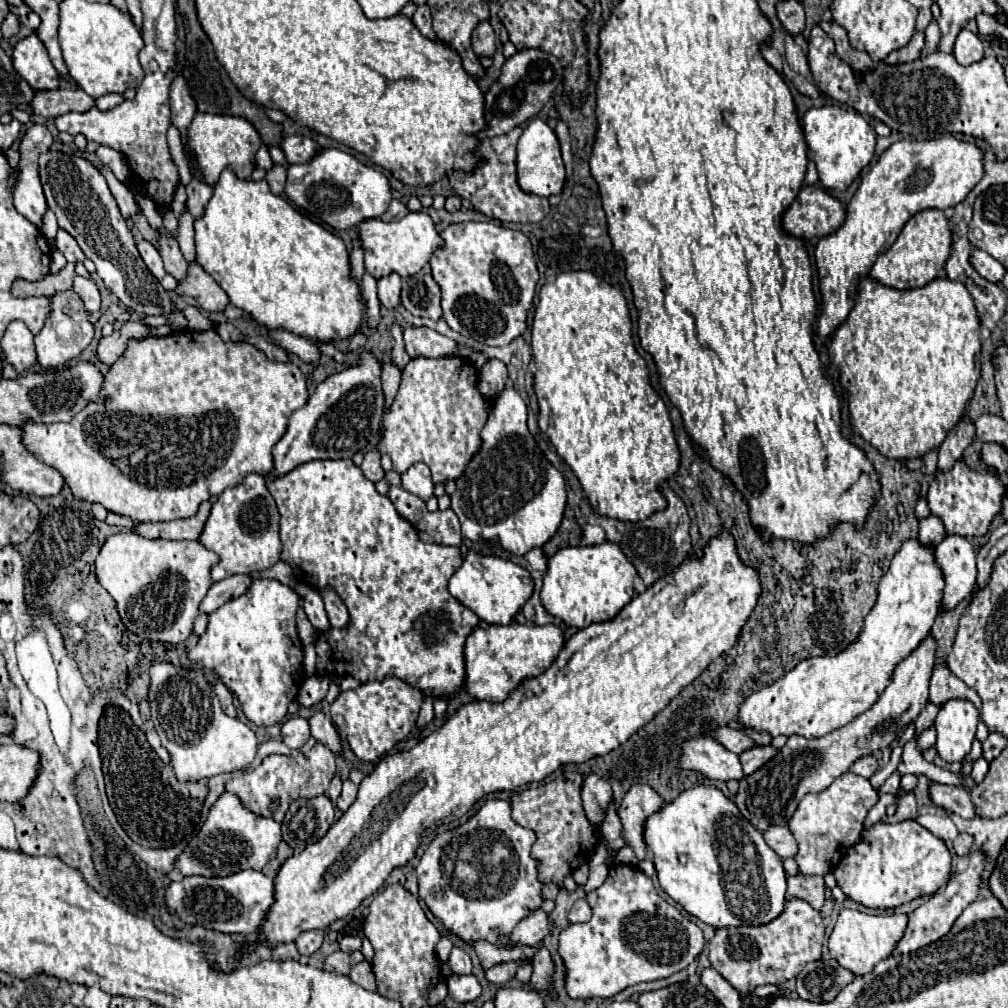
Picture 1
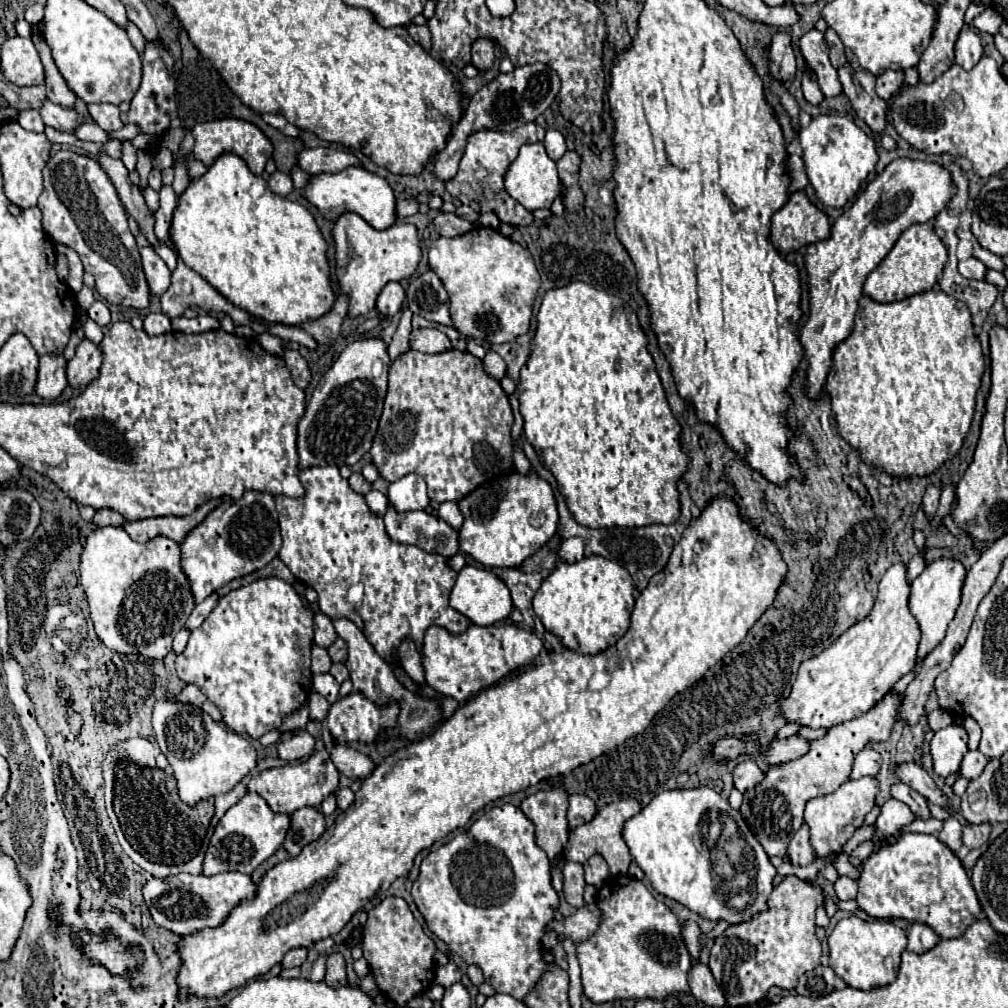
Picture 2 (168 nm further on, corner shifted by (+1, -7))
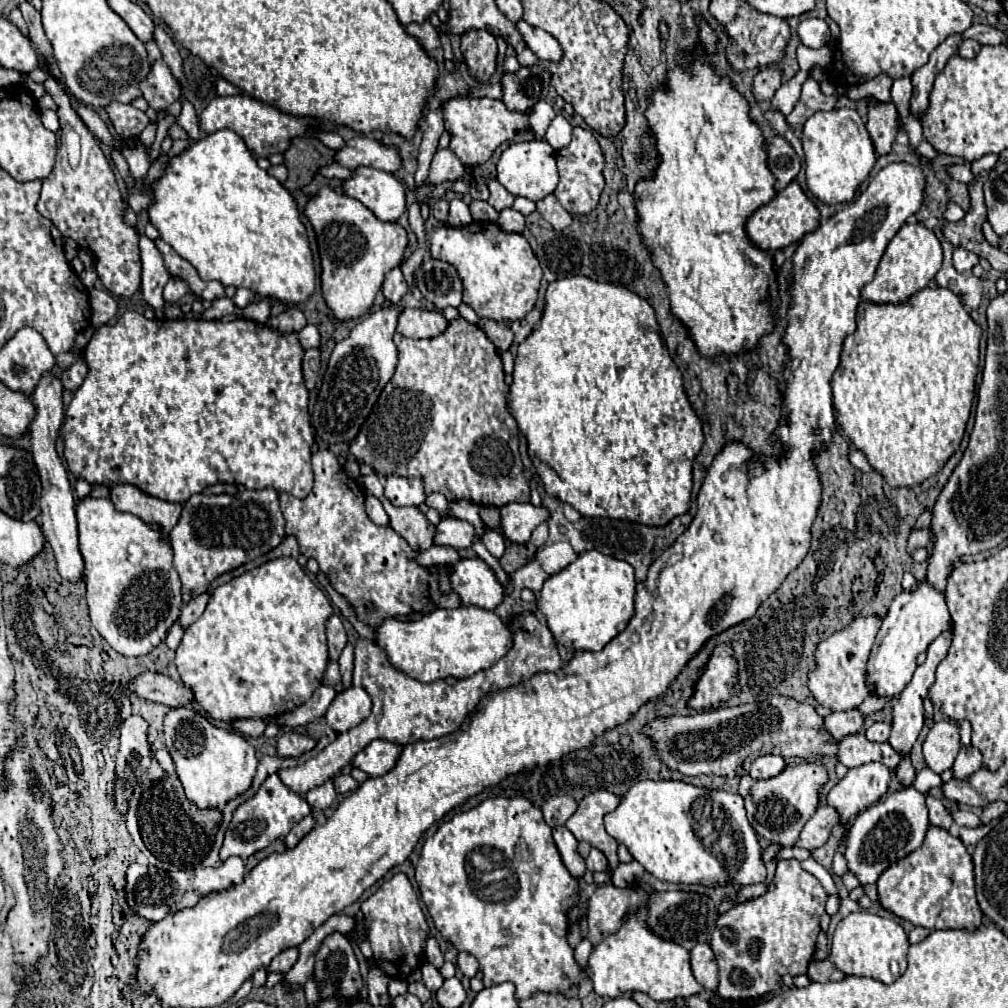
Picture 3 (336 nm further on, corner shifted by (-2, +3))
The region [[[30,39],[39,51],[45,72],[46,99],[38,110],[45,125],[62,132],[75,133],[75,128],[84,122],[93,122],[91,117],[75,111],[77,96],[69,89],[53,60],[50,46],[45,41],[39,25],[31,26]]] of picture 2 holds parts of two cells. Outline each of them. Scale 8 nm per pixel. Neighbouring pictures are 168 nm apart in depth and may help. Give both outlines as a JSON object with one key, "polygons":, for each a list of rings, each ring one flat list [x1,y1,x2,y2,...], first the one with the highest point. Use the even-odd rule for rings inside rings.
{"polygons":[[[33,24,31,30,30,39,34,42,37,51,39,51,45,72,44,86,46,86,46,99,49,99,50,102,54,102,58,106,64,106,67,109,74,110,77,96,69,89,63,76,61,76,61,73,53,60,50,46,45,41,44,35,42,35,40,26]],[[44,99,41,109,38,110,45,125,51,126,62,132,75,133,75,128,84,122,93,122,91,117,79,112,58,106,49,99]]]}

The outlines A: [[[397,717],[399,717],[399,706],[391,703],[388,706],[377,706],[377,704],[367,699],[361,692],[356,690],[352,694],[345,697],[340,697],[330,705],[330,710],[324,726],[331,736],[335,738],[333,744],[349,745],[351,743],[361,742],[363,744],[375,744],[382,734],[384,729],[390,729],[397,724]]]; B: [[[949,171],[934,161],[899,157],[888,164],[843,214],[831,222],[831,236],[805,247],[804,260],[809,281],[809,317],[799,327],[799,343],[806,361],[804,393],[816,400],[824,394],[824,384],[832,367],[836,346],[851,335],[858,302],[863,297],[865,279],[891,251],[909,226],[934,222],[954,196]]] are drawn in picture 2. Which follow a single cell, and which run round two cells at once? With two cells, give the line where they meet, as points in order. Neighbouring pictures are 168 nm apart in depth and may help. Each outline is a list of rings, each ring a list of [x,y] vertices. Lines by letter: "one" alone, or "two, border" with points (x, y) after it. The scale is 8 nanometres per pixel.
A: one
B: one

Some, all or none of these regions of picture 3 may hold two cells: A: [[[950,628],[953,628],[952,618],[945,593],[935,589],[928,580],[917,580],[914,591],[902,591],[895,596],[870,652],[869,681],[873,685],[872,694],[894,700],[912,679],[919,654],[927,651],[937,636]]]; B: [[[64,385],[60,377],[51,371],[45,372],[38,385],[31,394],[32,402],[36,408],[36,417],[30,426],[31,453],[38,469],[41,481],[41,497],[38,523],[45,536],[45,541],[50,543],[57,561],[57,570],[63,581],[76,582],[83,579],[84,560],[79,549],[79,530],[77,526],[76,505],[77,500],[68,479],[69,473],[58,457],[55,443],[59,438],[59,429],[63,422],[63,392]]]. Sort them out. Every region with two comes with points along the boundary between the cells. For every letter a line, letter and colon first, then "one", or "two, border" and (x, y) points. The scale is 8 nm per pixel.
A: one
B: one

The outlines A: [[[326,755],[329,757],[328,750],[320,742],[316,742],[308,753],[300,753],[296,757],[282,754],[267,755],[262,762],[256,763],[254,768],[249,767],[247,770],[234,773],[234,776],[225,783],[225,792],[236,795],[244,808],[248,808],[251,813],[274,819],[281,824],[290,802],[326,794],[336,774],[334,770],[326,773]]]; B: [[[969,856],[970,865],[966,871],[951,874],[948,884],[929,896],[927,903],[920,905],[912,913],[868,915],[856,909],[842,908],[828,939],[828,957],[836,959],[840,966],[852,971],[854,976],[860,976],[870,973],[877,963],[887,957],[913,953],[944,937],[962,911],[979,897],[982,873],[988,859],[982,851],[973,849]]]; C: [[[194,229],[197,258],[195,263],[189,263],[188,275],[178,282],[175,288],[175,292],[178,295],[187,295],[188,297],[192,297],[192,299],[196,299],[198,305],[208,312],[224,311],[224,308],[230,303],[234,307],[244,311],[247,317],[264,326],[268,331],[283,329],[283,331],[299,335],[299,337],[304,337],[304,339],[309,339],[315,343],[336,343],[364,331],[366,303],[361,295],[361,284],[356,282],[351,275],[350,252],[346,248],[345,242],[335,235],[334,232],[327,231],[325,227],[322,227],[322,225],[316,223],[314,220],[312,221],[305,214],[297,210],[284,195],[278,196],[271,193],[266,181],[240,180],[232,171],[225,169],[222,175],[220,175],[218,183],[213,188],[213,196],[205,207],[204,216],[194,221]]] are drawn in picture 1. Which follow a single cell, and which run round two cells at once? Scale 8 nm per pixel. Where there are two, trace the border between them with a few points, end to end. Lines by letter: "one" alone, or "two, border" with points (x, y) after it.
A: one
B: two, border (907, 914), (908, 919), (903, 934), (895, 944), (891, 955)
C: two, border (196, 262), (221, 288), (230, 302)

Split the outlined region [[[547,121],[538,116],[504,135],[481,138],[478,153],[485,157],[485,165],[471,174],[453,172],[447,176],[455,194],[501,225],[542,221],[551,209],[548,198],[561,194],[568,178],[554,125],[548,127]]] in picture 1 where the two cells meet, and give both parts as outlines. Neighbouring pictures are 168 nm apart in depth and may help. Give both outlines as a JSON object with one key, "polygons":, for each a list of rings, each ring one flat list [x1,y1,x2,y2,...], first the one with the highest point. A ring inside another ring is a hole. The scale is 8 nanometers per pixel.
{"polygons":[[[538,116,523,125,522,134,518,138,516,158,518,185,526,193,544,198,561,194,568,178,554,125,550,123,548,127,547,121,548,119]],[[514,127,512,131,496,137,481,138,478,153,485,157,485,165,476,168,476,172,453,172,447,176,450,186,461,199,470,201,474,210,486,215,490,221,501,225,506,223,539,223,551,209,548,198,539,197,523,191,517,177,517,143,523,128]]]}

